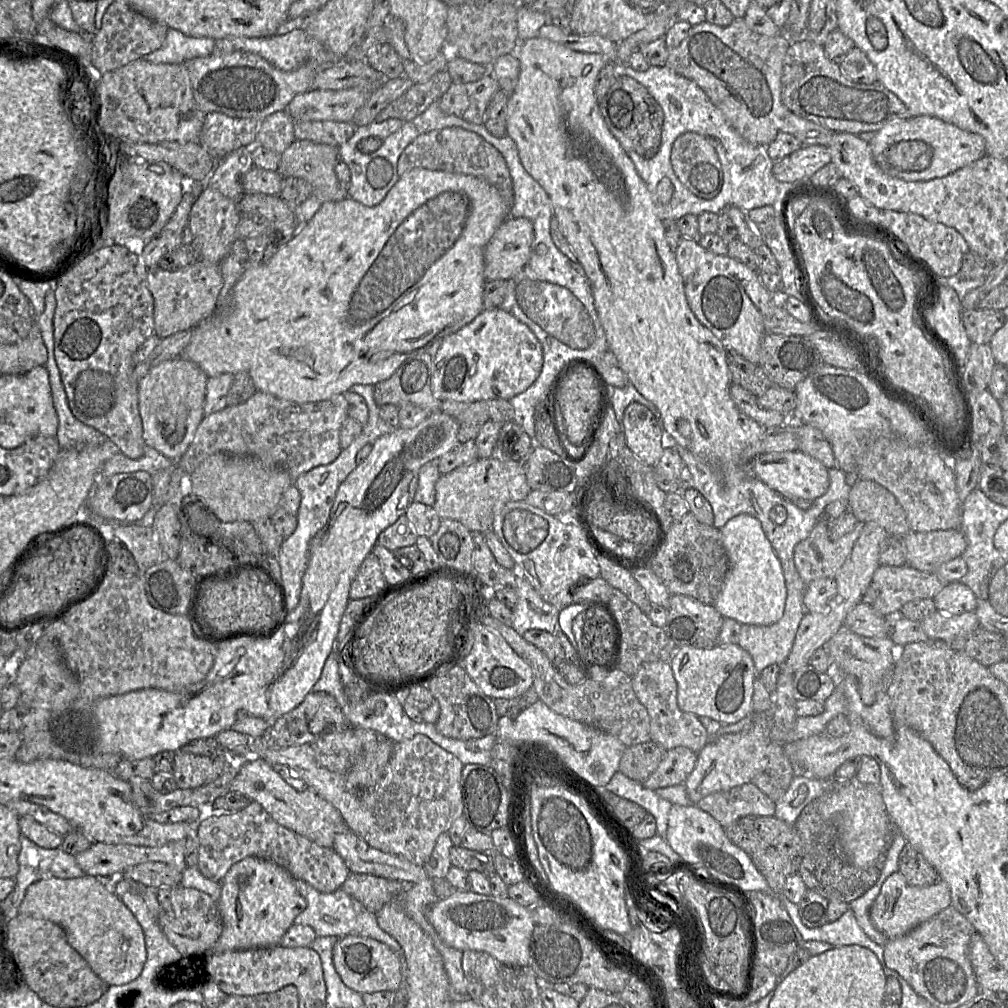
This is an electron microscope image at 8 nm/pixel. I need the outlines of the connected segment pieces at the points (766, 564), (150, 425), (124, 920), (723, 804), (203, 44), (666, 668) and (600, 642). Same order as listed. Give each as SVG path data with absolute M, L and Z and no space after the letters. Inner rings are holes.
M740 514L731 518L720 532L728 554L729 570L714 607L723 618L734 619L742 625L769 626L776 623L784 613L787 588L781 562L766 537L760 521L751 515Z
M179 356L161 362L138 381L138 406L147 446L174 462L184 455L205 416L207 380L199 365Z
M84 875L72 879L50 878L31 884L18 908L18 913L45 919L59 925L67 942L89 964L93 972L109 986L127 984L141 974L147 959L144 932L129 908L111 888L111 880Z
M751 782L711 793L696 805L713 816L723 828L744 816L775 815L775 802Z
M168 28L162 47L141 59L157 64L182 64L193 58L211 55L214 47L214 39L195 38Z
M670 662L643 664L631 678L632 688L639 702L646 708L650 718L650 741L664 750L683 746L698 753L708 742L709 735L699 717L682 711L677 703L677 682Z
M572 603L560 610L558 627L567 636L587 664L611 665L617 655L616 631L605 603Z

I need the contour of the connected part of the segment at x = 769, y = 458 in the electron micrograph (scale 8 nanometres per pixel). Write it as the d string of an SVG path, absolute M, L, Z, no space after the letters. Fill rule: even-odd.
M800 450L760 454L752 460L749 470L782 497L795 502L813 502L829 488L828 468Z

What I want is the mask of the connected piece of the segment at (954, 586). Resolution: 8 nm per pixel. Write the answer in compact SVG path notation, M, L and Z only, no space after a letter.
M962 582L947 584L935 597L936 610L947 615L974 612L977 598L973 591Z

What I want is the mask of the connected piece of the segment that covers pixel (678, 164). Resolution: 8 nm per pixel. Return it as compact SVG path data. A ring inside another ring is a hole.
M680 135L673 143L670 161L676 177L695 196L710 200L721 191L721 163L711 141L703 135Z

